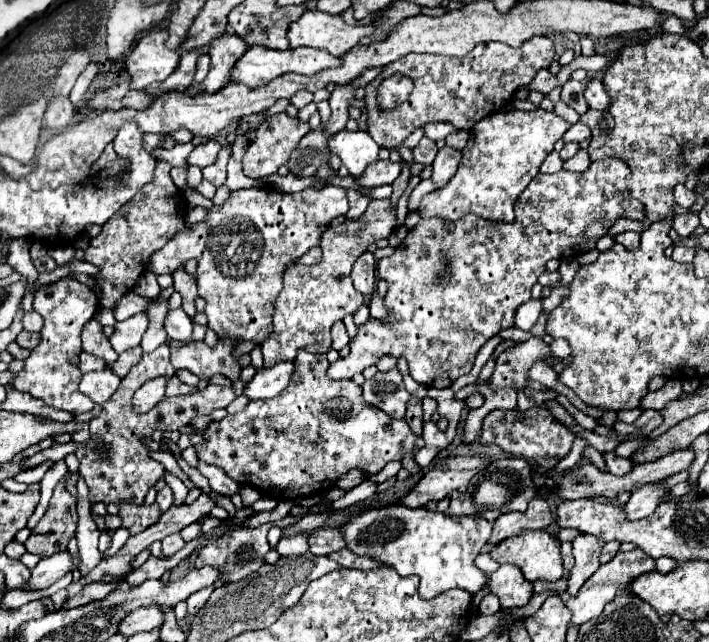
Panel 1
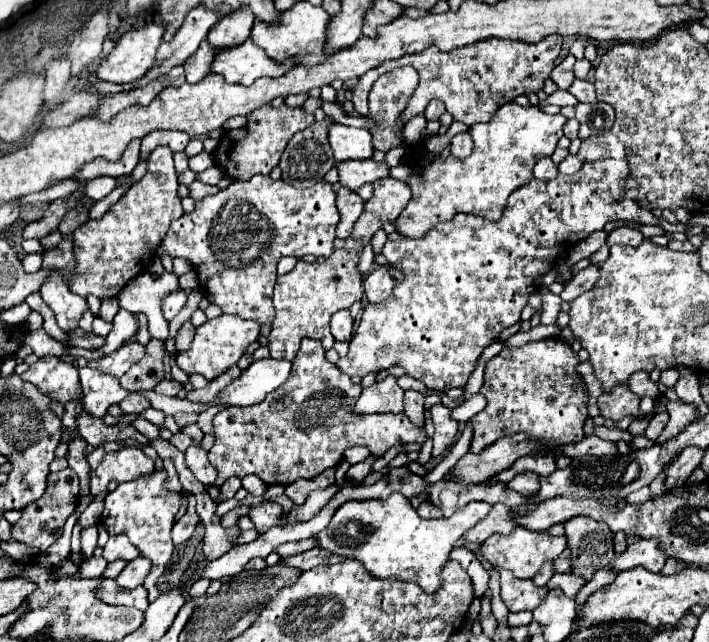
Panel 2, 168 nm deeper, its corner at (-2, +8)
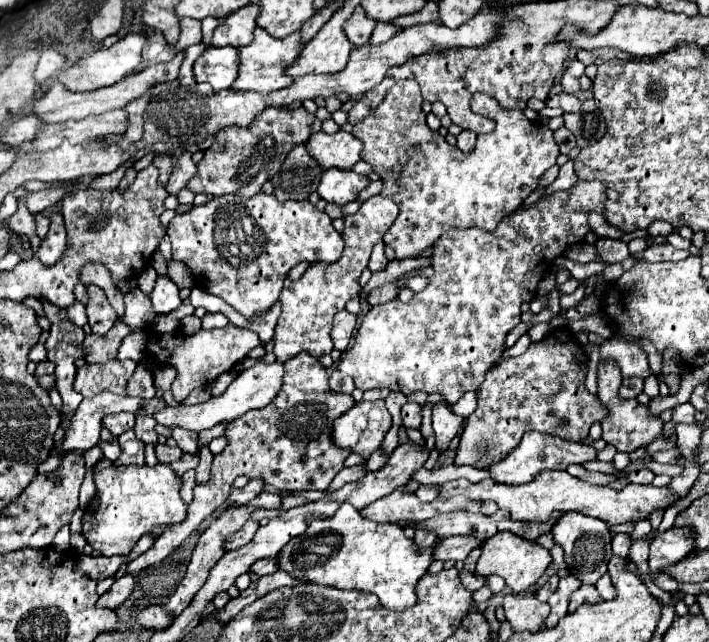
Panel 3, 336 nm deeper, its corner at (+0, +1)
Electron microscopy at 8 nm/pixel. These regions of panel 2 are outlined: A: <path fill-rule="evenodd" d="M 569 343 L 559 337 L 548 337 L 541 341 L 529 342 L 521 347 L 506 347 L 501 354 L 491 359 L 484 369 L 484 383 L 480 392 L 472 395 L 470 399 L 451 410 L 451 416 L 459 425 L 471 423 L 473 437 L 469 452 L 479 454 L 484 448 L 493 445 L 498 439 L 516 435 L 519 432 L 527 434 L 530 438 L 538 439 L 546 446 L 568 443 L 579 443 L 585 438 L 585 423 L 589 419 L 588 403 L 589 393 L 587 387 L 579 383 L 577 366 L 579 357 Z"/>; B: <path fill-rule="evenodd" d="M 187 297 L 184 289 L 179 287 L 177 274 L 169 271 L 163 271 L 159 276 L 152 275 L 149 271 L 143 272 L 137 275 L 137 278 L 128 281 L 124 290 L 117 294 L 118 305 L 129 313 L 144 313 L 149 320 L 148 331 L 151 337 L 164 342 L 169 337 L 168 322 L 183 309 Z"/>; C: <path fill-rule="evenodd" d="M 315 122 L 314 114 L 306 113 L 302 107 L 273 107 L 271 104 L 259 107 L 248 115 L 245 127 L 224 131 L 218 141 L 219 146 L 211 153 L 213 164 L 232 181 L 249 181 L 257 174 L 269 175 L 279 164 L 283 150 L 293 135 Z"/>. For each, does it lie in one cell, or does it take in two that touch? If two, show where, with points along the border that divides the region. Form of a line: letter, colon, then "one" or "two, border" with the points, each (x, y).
A: two, border (479, 392), (484, 397), (486, 405), (470, 421)
B: two, border (178, 287), (169, 292), (160, 303), (162, 315), (167, 322)
C: one

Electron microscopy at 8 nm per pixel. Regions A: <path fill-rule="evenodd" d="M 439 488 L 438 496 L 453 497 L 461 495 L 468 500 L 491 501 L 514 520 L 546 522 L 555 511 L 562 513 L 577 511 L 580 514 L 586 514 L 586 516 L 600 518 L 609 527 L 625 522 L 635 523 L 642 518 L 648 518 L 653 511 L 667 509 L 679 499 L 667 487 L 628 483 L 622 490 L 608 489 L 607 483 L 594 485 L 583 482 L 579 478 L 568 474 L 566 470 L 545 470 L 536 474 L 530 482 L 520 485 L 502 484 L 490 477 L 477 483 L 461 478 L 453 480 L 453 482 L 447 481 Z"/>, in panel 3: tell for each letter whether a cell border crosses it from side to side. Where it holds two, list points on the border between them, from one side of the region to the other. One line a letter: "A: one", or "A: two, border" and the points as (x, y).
A: one

